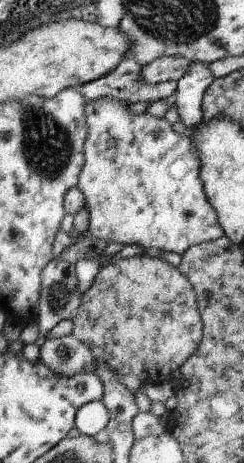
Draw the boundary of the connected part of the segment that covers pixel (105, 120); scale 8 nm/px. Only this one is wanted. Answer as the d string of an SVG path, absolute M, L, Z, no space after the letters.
M111 96L86 102L89 133L85 143L85 166L78 188L85 197L89 227L87 234L119 245L138 245L147 249L174 251L182 255L190 247L225 236L215 208L206 196L200 178L200 155L186 132L175 133L165 118L153 117L146 111L132 113L129 104Z

